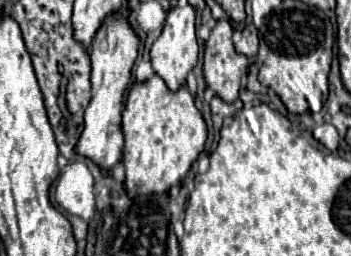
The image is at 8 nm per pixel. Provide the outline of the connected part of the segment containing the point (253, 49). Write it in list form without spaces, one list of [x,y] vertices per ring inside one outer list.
[[[247,25],[239,33],[239,39],[235,41],[235,49],[237,49],[237,53],[243,53],[247,57],[257,55],[257,49],[259,49],[259,33],[257,33],[257,27],[255,25]]]

